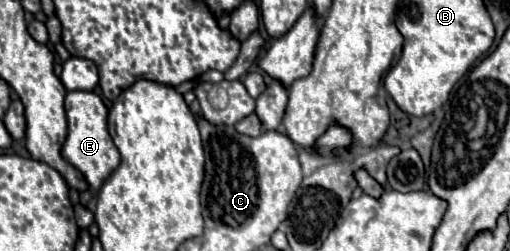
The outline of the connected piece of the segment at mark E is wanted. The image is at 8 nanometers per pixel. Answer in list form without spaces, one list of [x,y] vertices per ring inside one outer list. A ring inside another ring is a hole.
[[[69,91],[65,97],[65,111],[67,111],[69,127],[67,127],[67,139],[63,143],[61,155],[85,175],[89,183],[89,191],[81,193],[81,201],[87,203],[91,197],[95,197],[95,193],[109,177],[109,173],[119,165],[121,157],[107,131],[107,107],[99,95],[91,91]]]

